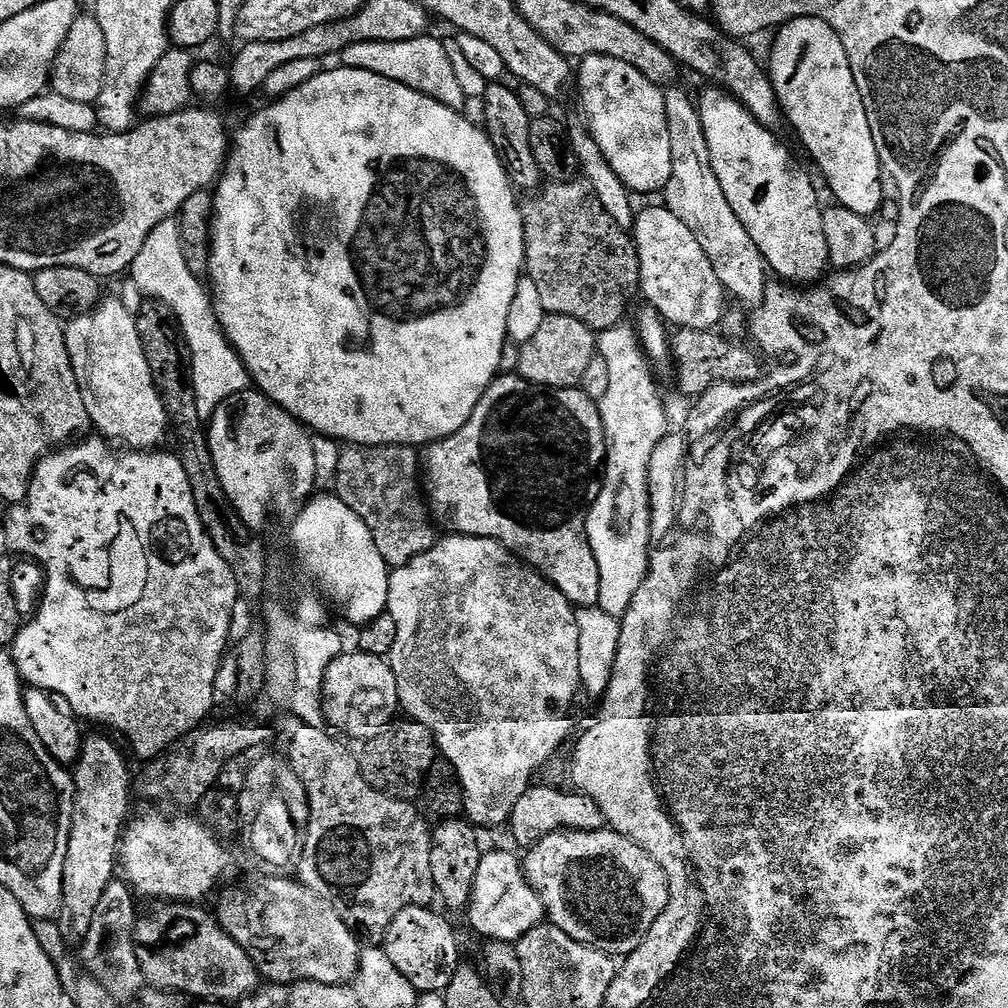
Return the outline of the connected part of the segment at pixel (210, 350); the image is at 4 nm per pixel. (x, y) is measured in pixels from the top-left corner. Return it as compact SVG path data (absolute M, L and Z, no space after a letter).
M175 219L154 226L142 250L138 250L138 258L134 258L130 269L131 276L132 280L121 286L118 292L119 300L132 315L140 312L145 297L162 301L166 306L170 306L172 312L178 314L184 340L188 343L190 359L193 365L196 365L192 370L196 409L201 418L211 417L212 410L223 400L249 387L250 377L244 363L240 361L240 355L220 331L209 289L198 278L194 278L194 274L190 274L190 266L186 266L186 258L182 258L180 225Z

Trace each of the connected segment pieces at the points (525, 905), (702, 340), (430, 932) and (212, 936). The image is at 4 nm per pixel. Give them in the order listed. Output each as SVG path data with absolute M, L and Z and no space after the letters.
M485 851L480 857L478 874L474 878L474 890L468 902L466 915L477 934L485 936L484 940L488 942L518 942L546 920L544 904L524 876L521 857L516 857L517 853L512 852Z
M676 328L670 336L670 360L676 363L676 388L684 396L691 398L700 397L706 389L713 384L746 384L757 381L760 377L760 360L755 347L747 348L744 344L735 344L724 336L719 336L719 331L690 330L689 328Z
M417 906L402 910L388 928L382 945L384 953L398 966L398 974L414 986L417 993L445 993L462 963L460 948L456 945L456 932L444 916L439 916L428 906Z
M160 902L144 917L134 924L134 960L138 972L145 976L147 983L153 988L165 988L200 1000L233 1000L239 1002L255 993L261 987L262 977L254 962L220 927L211 911L203 912L203 907L192 902Z

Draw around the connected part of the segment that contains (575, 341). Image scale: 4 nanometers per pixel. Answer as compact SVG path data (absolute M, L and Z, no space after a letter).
M545 315L538 334L520 349L518 374L531 384L541 384L549 390L572 390L577 387L586 366L598 354L598 336L578 318Z

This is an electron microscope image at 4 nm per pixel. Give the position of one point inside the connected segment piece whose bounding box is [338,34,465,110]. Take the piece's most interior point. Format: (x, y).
(423, 64)

